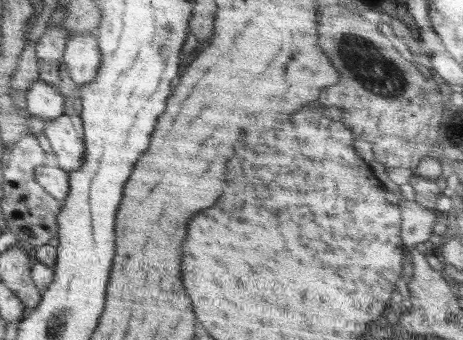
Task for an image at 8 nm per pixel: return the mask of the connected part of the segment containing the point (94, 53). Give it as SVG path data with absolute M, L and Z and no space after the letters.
M85 32L68 39L63 56L70 78L80 86L94 80L100 68L100 47L92 32Z

